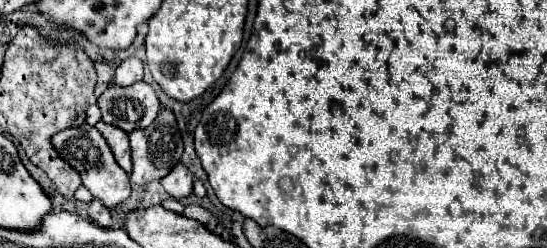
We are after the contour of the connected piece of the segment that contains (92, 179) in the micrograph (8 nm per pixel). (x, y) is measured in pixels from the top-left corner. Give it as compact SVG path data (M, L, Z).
M83 123L83 125L73 127L73 129L63 129L63 131L59 131L59 133L55 133L55 135L51 137L51 145L55 147L55 151L59 153L59 157L61 157L63 161L67 161L73 169L79 171L79 175L81 175L81 179L83 179L83 185L85 185L85 187L91 191L91 195L93 195L95 199L99 199L105 207L111 209L111 207L123 203L123 201L129 197L129 193L131 193L129 175L125 175L123 169L119 169L119 165L115 163L113 153L111 153L111 149L109 149L107 141L103 139L103 135L101 135L95 127Z

